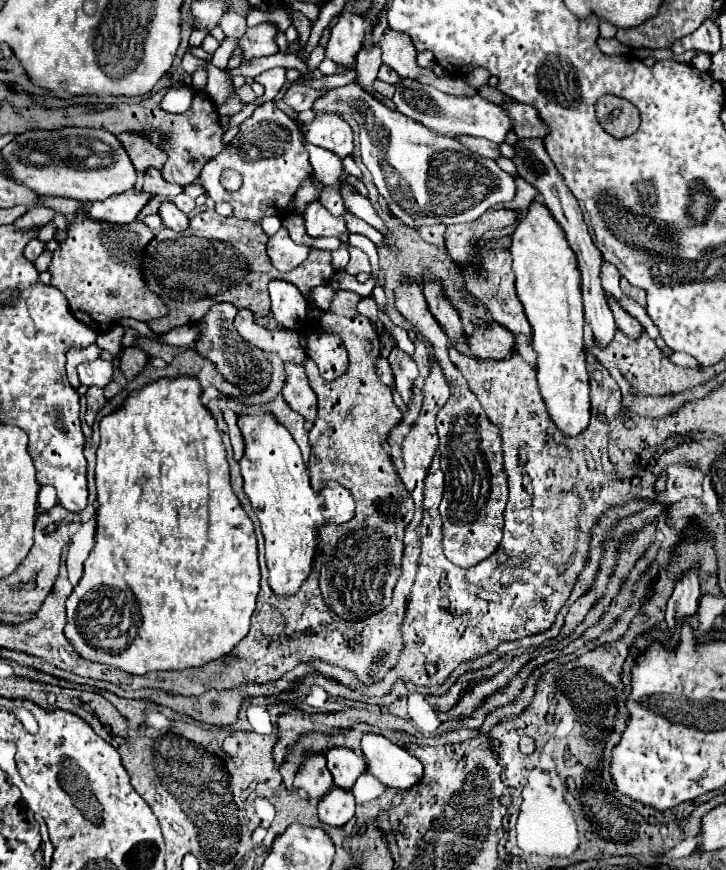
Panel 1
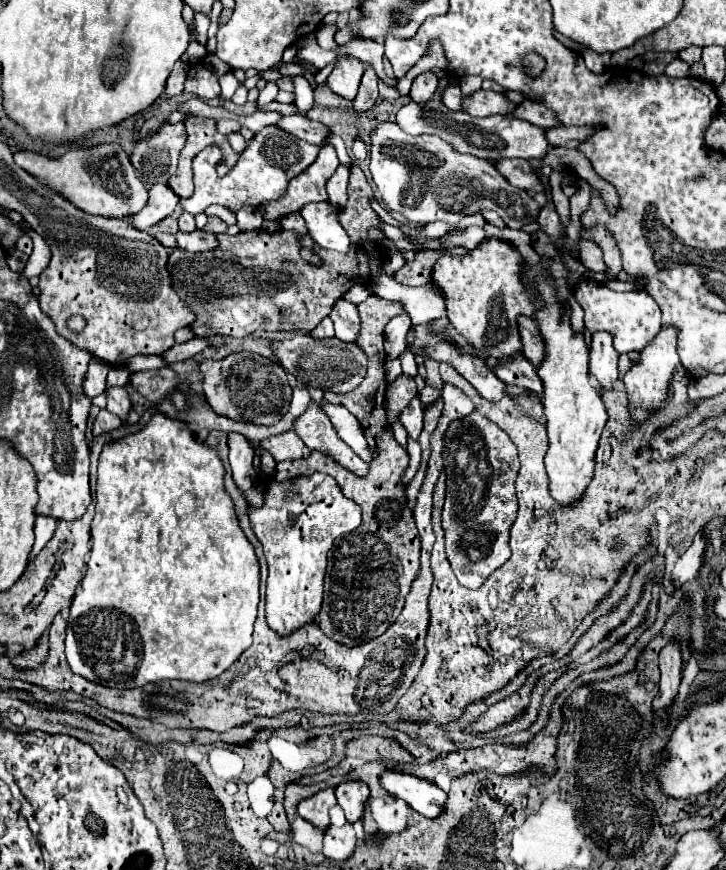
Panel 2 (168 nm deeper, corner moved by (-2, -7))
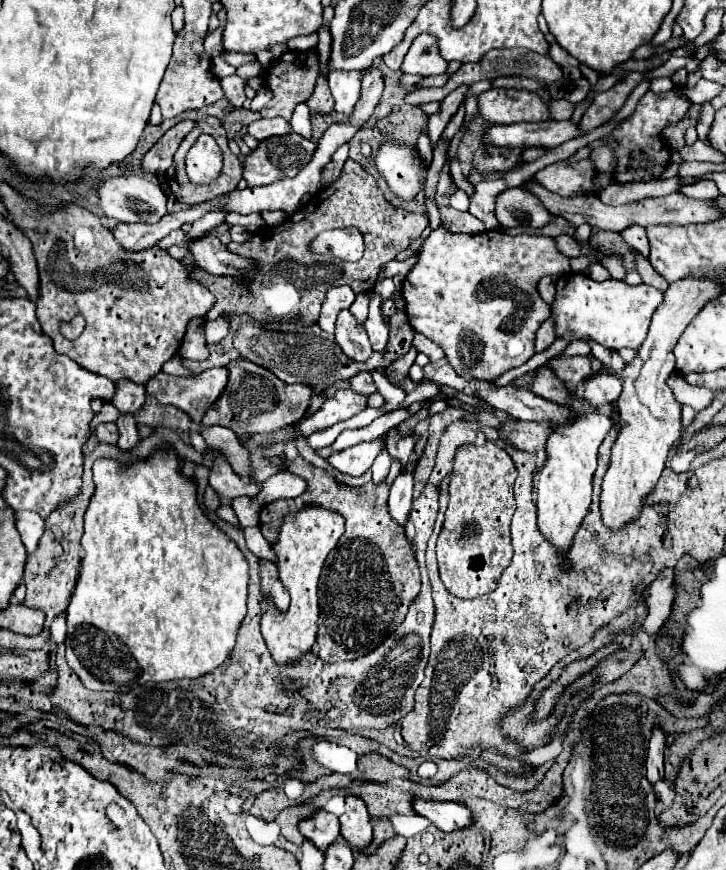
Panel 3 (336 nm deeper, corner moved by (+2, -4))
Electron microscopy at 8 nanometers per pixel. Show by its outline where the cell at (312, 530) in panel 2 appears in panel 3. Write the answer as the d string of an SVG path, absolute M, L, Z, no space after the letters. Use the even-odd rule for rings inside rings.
M310 505L304 511L292 511L282 517L282 525L274 543L270 543L276 553L274 565L278 567L278 579L290 593L292 601L286 611L278 611L270 599L264 601L262 611L262 637L276 663L292 663L302 653L310 651L316 641L318 631L318 579L326 555L336 547L344 533L344 519L338 511L324 511L324 507Z

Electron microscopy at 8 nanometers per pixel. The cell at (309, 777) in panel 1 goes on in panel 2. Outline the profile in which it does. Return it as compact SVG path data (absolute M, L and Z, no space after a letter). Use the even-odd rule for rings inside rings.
M326 788L320 790L318 794L314 794L312 798L306 798L298 804L298 816L308 820L312 826L316 826L318 830L326 832L330 826L330 818L328 818L328 810L336 806L336 796L334 790Z

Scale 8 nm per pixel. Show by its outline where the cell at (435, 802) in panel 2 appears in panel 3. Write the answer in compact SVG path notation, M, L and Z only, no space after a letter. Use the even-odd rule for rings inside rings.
M412 799L412 807L418 815L432 821L442 831L454 831L472 823L472 813L462 803L434 803L430 799Z

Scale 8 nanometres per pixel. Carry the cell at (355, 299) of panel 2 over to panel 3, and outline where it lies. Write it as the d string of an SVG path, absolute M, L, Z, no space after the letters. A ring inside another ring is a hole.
M346 285L332 287L326 295L326 301L322 303L322 311L320 311L320 319L318 319L320 329L324 329L326 333L334 334L334 323L336 323L340 309L350 307L354 303L354 299L356 299L356 295L350 287L346 287Z

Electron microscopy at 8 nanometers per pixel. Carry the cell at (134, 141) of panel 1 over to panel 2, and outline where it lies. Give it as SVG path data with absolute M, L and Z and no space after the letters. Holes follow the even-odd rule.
M166 124L154 136L136 142L132 164L140 176L140 180L148 186L158 182L168 182L168 178L176 172L178 154L186 142L184 124Z

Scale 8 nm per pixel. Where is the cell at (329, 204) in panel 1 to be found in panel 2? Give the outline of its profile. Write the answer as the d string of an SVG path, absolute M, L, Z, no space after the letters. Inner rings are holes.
M326 144L320 148L318 158L310 168L288 182L286 192L278 200L270 200L258 206L262 218L278 220L284 214L298 212L308 202L326 202L326 182L336 172L338 158L334 146Z

